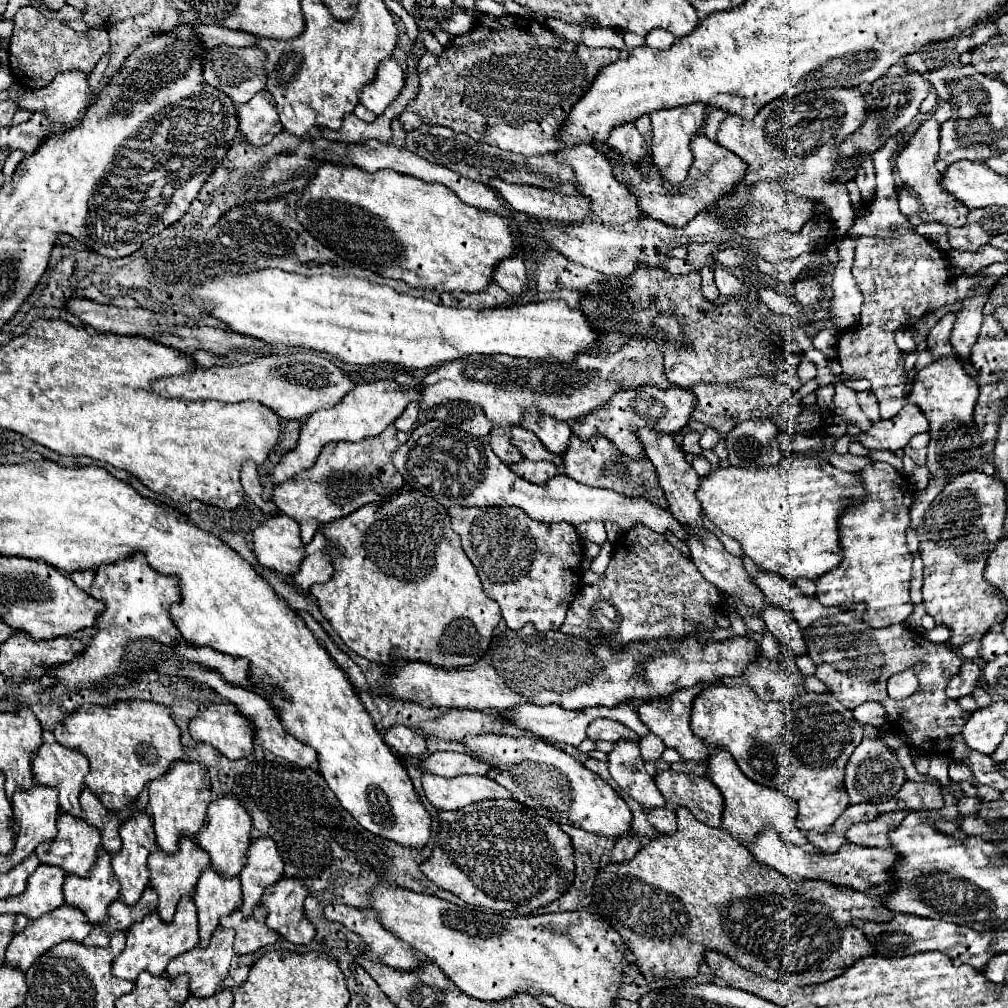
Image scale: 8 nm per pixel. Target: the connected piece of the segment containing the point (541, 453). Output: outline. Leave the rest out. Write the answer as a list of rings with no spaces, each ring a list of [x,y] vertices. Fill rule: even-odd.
[[[522,426],[512,428],[512,444],[522,452],[522,456],[526,460],[548,460],[548,462],[554,462],[556,466],[560,466],[560,458],[552,458],[552,454],[548,454],[548,450],[544,450],[544,446],[540,446],[540,440],[536,438],[536,434],[532,434],[530,430],[526,430]]]

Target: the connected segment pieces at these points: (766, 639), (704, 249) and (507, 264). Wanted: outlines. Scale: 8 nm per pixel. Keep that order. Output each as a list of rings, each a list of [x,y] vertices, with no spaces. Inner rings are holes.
[[[765,629],[760,644],[761,654],[770,660],[777,660],[781,655],[779,651],[778,641]]]
[[[688,244],[688,258],[686,262],[692,264],[696,270],[702,268],[718,268],[720,264],[716,262],[716,258],[712,256],[714,252],[720,250],[720,244]]]
[[[514,252],[512,256],[498,262],[494,270],[494,280],[512,296],[520,296],[528,286],[528,276],[524,268],[524,254]]]

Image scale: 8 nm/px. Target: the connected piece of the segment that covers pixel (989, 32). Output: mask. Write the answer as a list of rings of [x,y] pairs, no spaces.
[[[988,22],[988,23],[980,23],[974,26],[974,30],[972,30],[972,34],[970,34],[970,38],[976,42],[976,46],[980,46],[986,43],[992,36],[996,36],[998,34],[996,25]]]

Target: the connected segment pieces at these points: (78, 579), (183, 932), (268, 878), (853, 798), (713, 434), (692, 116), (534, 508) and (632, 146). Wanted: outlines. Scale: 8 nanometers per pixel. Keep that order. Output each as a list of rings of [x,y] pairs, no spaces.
[[[80,570],[80,572],[72,572],[70,574],[70,578],[74,580],[74,584],[78,586],[78,588],[82,588],[82,590],[90,590],[90,584],[92,584],[92,580],[94,580],[94,570]]]
[[[186,896],[180,900],[178,910],[174,914],[174,920],[170,924],[160,922],[160,918],[156,918],[156,912],[152,912],[152,914],[148,914],[148,918],[144,918],[136,926],[130,926],[130,930],[126,934],[126,948],[122,950],[120,956],[114,958],[112,976],[122,978],[122,980],[130,980],[130,982],[136,982],[136,978],[142,970],[150,972],[152,976],[162,976],[166,972],[168,962],[174,956],[180,956],[180,954],[184,954],[196,946],[198,946],[196,906],[194,906],[192,898]]]
[[[268,838],[252,840],[246,858],[248,858],[246,866],[240,872],[242,894],[244,894],[244,904],[240,912],[248,918],[252,916],[254,906],[258,906],[264,890],[282,878],[284,864],[276,850],[276,844]]]
[[[864,726],[864,738],[850,756],[850,762],[846,764],[846,778],[844,786],[850,796],[850,804],[858,802],[870,802],[870,804],[882,804],[894,798],[902,784],[906,782],[904,768],[898,764],[896,752],[884,742],[884,736],[874,726]]]
[[[708,426],[706,432],[704,432],[702,438],[700,438],[700,446],[702,446],[702,448],[714,448],[714,444],[716,444],[718,440],[720,440],[720,432],[718,432],[716,428]]]
[[[690,104],[690,106],[678,106],[678,108],[668,108],[668,110],[656,110],[650,114],[652,120],[652,146],[650,146],[650,154],[654,164],[658,166],[660,174],[664,174],[664,178],[668,178],[668,182],[672,182],[674,186],[678,186],[686,174],[688,168],[694,160],[692,150],[690,150],[690,140],[702,130],[704,120],[706,120],[706,106],[704,104]]]
[[[426,420],[424,424],[420,424],[412,432],[410,440],[394,452],[392,462],[404,476],[406,484],[412,486],[412,490],[420,490],[422,494],[440,502],[444,508],[518,506],[538,522],[566,520],[570,524],[580,524],[584,520],[612,520],[620,524],[622,530],[630,530],[630,526],[634,526],[636,522],[644,522],[650,530],[658,530],[660,534],[670,530],[682,540],[686,540],[688,534],[696,534],[696,530],[680,526],[668,510],[648,502],[642,496],[622,496],[604,488],[588,488],[568,478],[566,474],[550,478],[544,486],[536,486],[516,476],[508,468],[508,464],[496,458],[486,438],[472,438],[470,434],[464,434],[438,420]]]
[[[624,122],[620,126],[614,126],[610,130],[608,142],[616,152],[620,152],[620,156],[624,158],[626,164],[630,164],[630,162],[636,164],[648,152],[648,144],[644,142],[642,134],[636,130],[634,122]]]

